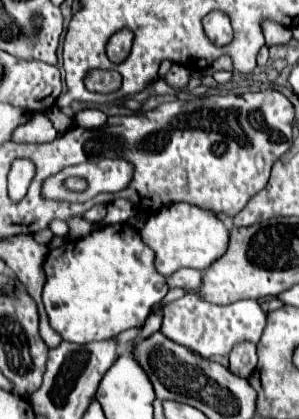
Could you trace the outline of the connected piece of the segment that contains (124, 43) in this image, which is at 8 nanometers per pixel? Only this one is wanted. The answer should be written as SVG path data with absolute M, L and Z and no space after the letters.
M122 29L122 31L114 33L114 37L110 37L106 53L114 63L122 63L128 57L130 47L132 47L132 37L134 35L130 29Z

